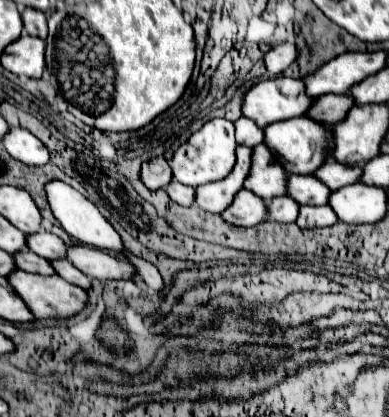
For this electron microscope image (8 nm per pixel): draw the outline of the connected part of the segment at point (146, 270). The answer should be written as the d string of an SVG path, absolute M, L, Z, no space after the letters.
M124 251L124 257L136 265L136 269L138 269L142 281L144 281L152 291L156 291L156 293L162 293L162 291L164 291L164 279L160 277L158 269L156 269L152 263L146 263L144 259L134 257L134 255L128 253L128 251Z

